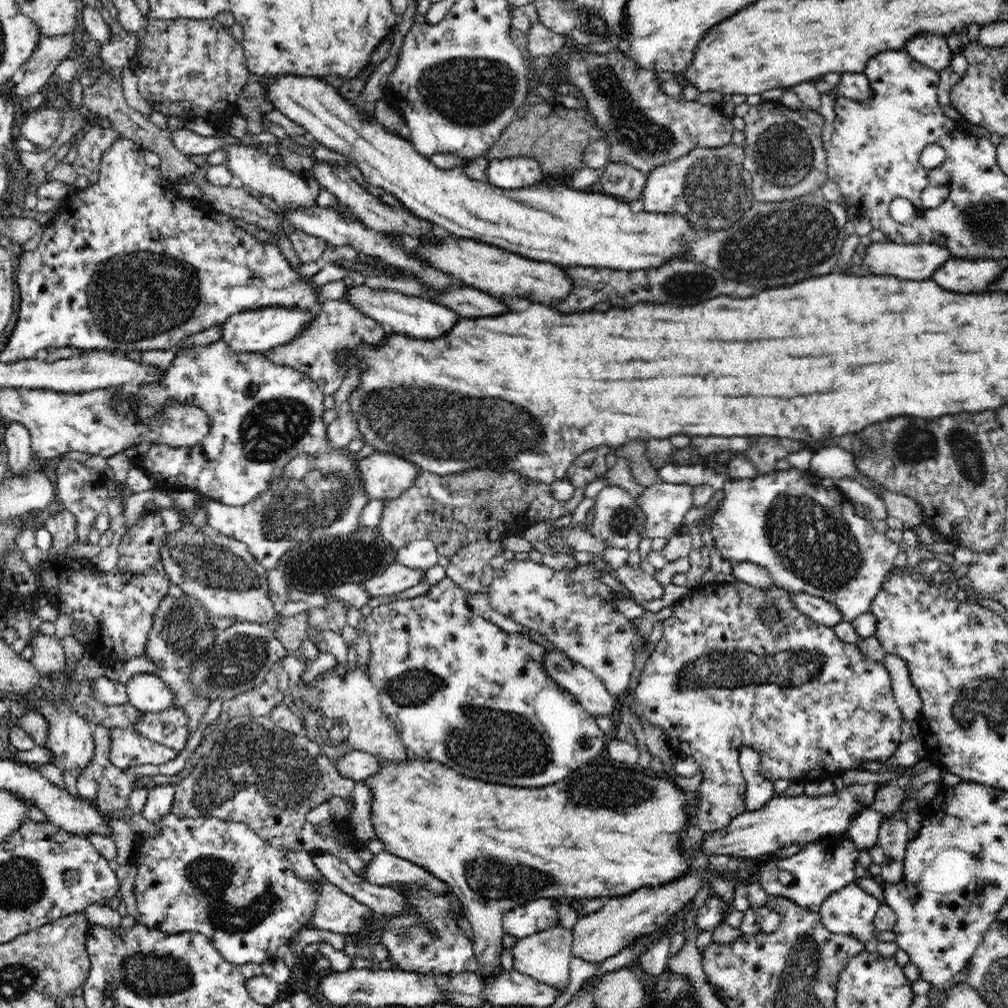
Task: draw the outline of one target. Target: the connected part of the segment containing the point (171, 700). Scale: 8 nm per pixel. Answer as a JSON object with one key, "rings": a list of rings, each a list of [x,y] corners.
{"rings":[[[140,673],[126,682],[129,703],[142,713],[173,710],[178,708],[176,693],[160,676]]]}

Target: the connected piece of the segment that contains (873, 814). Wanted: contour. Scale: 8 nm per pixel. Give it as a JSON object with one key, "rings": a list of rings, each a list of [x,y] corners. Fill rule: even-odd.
{"rings":[[[864,808],[852,822],[847,837],[851,838],[858,849],[868,851],[878,843],[879,830],[881,827],[881,814],[874,808]]]}

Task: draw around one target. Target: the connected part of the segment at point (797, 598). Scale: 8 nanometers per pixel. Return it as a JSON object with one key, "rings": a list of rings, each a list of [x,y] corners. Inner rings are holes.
{"rings":[[[800,592],[800,594],[792,593],[792,598],[797,608],[799,608],[800,613],[811,617],[812,620],[820,625],[833,627],[839,622],[842,622],[842,615],[832,602],[804,592]]]}

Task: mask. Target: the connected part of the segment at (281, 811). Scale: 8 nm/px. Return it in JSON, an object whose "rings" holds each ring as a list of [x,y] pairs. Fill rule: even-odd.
{"rings":[[[242,716],[232,720],[224,730],[214,735],[214,752],[206,761],[193,768],[186,779],[175,786],[171,812],[177,818],[216,818],[224,822],[248,825],[264,842],[282,852],[311,851],[312,848],[329,851],[344,861],[354,872],[361,873],[365,862],[348,851],[340,850],[340,844],[332,838],[321,838],[307,821],[307,814],[332,796],[343,799],[352,794],[356,780],[344,778],[335,767],[332,758],[320,749],[320,741],[309,740],[299,732],[291,733],[280,728],[270,716]]]}

